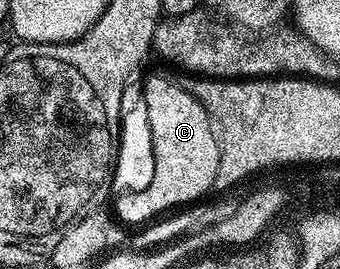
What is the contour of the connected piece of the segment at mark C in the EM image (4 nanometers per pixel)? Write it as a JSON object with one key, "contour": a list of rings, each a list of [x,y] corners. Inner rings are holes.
{"contour":[[[148,77],[144,83],[147,104],[147,118],[150,123],[150,136],[153,140],[154,151],[154,179],[149,187],[137,193],[121,193],[115,198],[114,212],[122,215],[125,226],[143,226],[169,211],[175,210],[175,205],[184,205],[187,201],[196,201],[209,188],[216,184],[218,175],[218,159],[220,158],[220,142],[212,120],[208,118],[208,112],[184,90],[183,84],[167,81],[164,77]]]}

